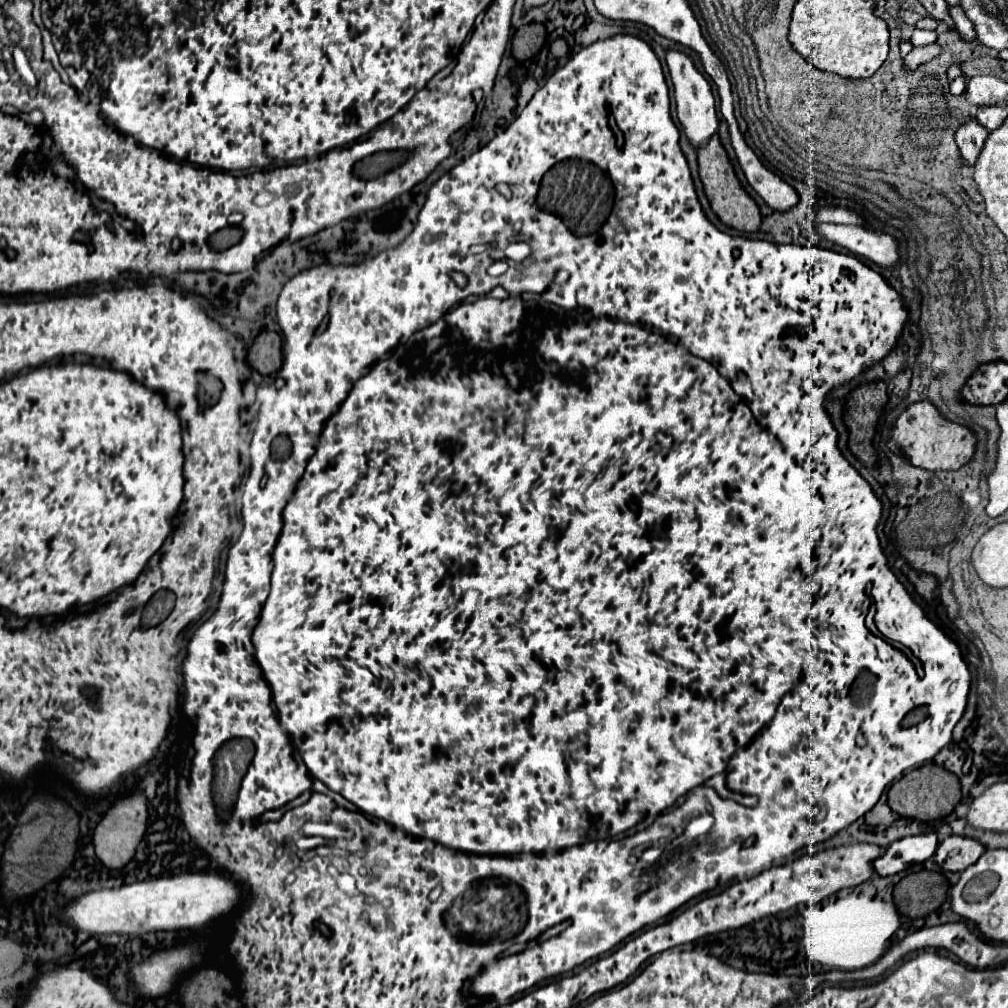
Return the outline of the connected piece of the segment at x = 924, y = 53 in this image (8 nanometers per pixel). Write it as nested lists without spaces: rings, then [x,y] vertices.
[[[930,44],[924,48],[912,48],[912,52],[904,58],[904,70],[916,70],[920,64],[926,64],[928,60],[932,60],[938,54],[940,54],[938,44]]]

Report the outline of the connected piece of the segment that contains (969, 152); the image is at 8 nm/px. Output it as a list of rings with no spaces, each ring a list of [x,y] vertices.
[[[976,118],[964,122],[958,130],[956,130],[956,144],[960,148],[962,158],[966,160],[966,164],[974,164],[982,146],[984,146],[984,138],[988,136],[988,130],[984,126],[978,124]]]

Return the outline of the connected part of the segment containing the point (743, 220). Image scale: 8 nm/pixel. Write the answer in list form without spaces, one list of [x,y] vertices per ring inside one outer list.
[[[718,134],[704,148],[698,150],[698,168],[700,168],[700,180],[704,184],[704,192],[710,202],[710,208],[720,218],[720,222],[740,232],[756,232],[760,228],[760,210],[756,202],[740,186],[734,168],[726,156],[726,150],[718,140]]]

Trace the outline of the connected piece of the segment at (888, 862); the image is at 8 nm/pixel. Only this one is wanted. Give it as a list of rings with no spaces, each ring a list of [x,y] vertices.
[[[918,834],[892,842],[882,856],[874,862],[874,872],[878,876],[894,876],[908,870],[912,864],[920,864],[934,856],[938,846],[936,834]]]

